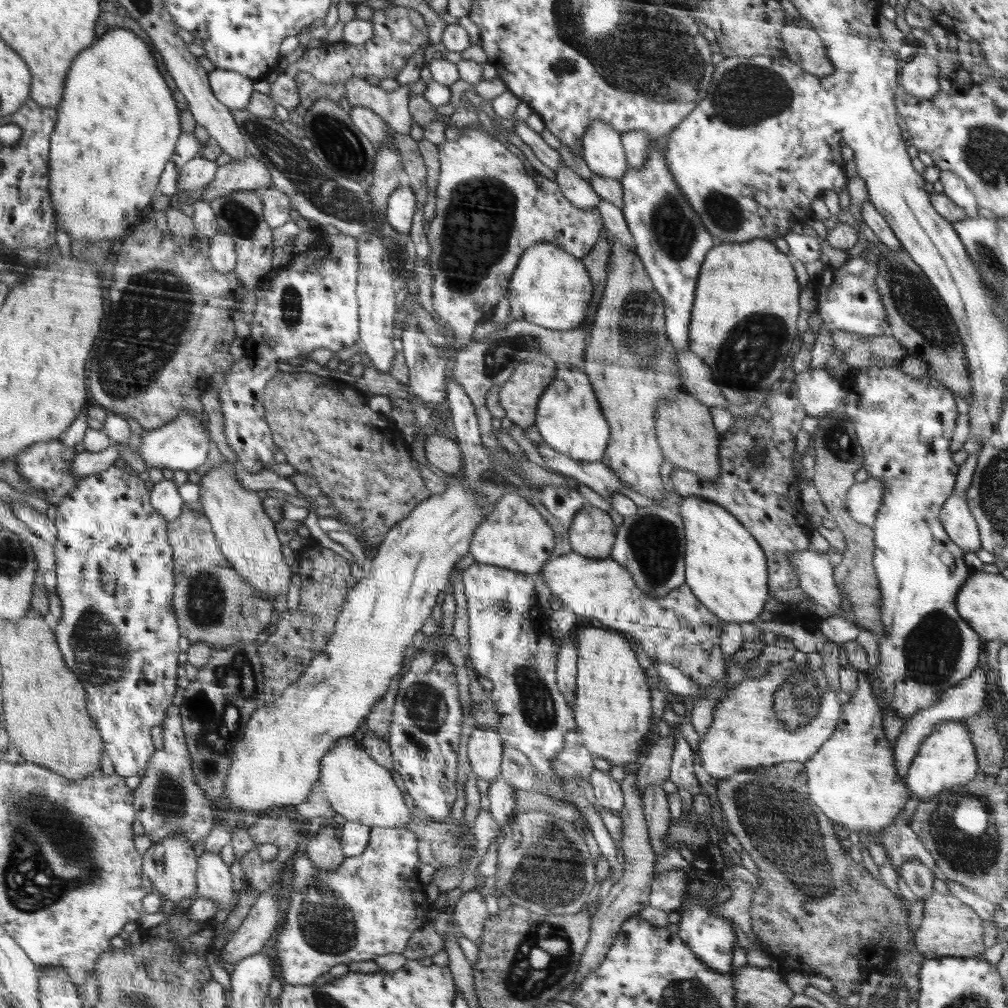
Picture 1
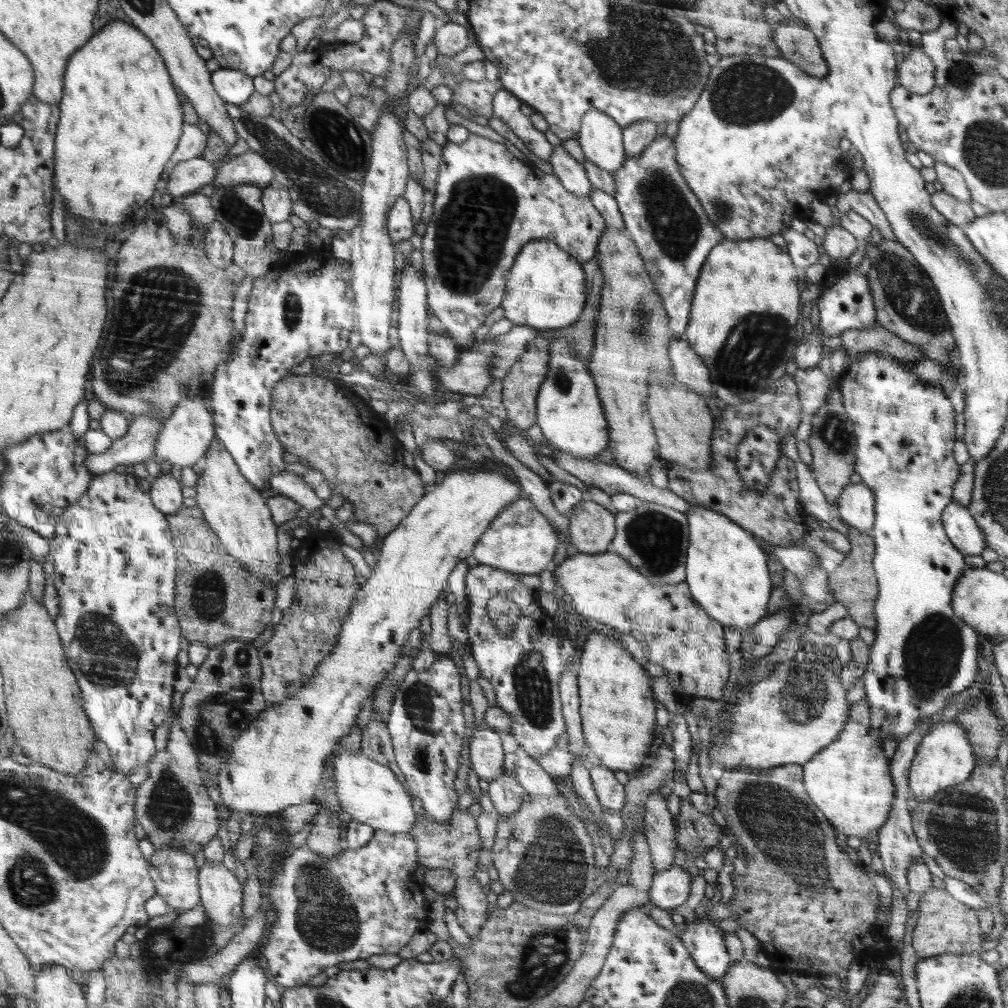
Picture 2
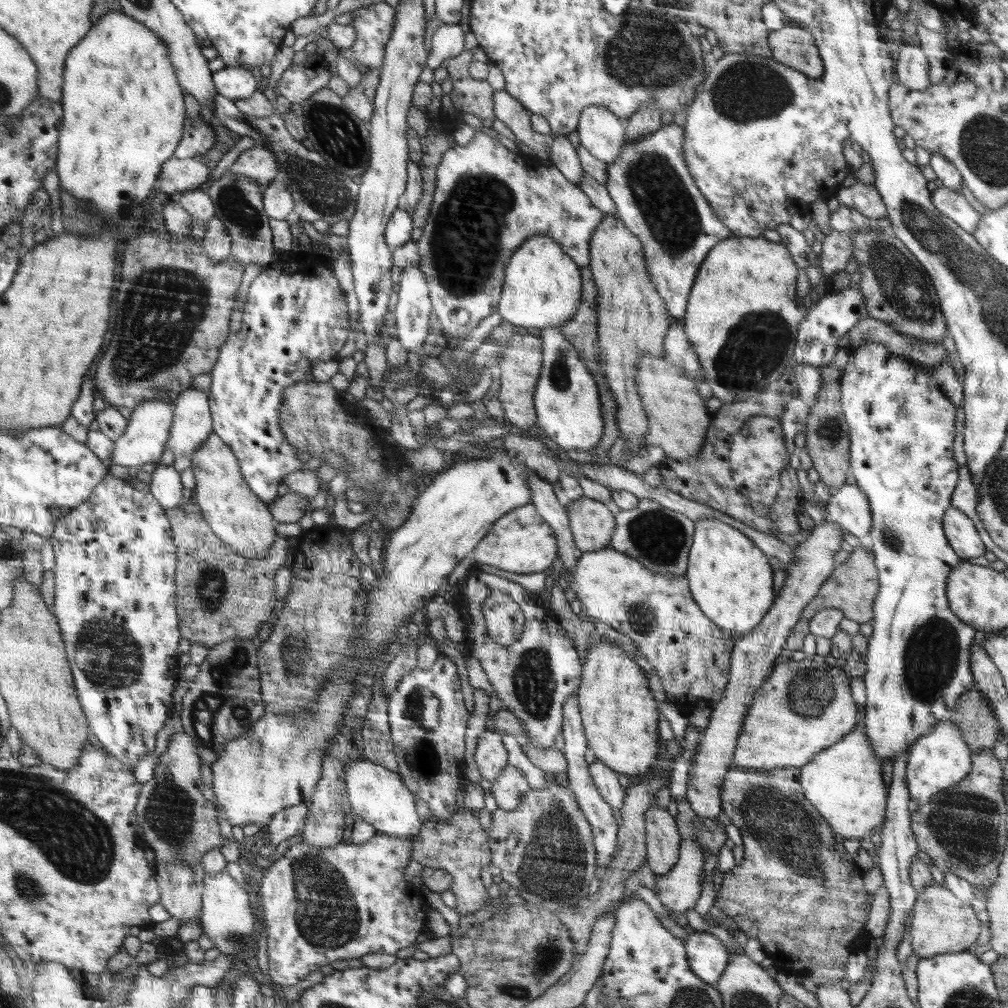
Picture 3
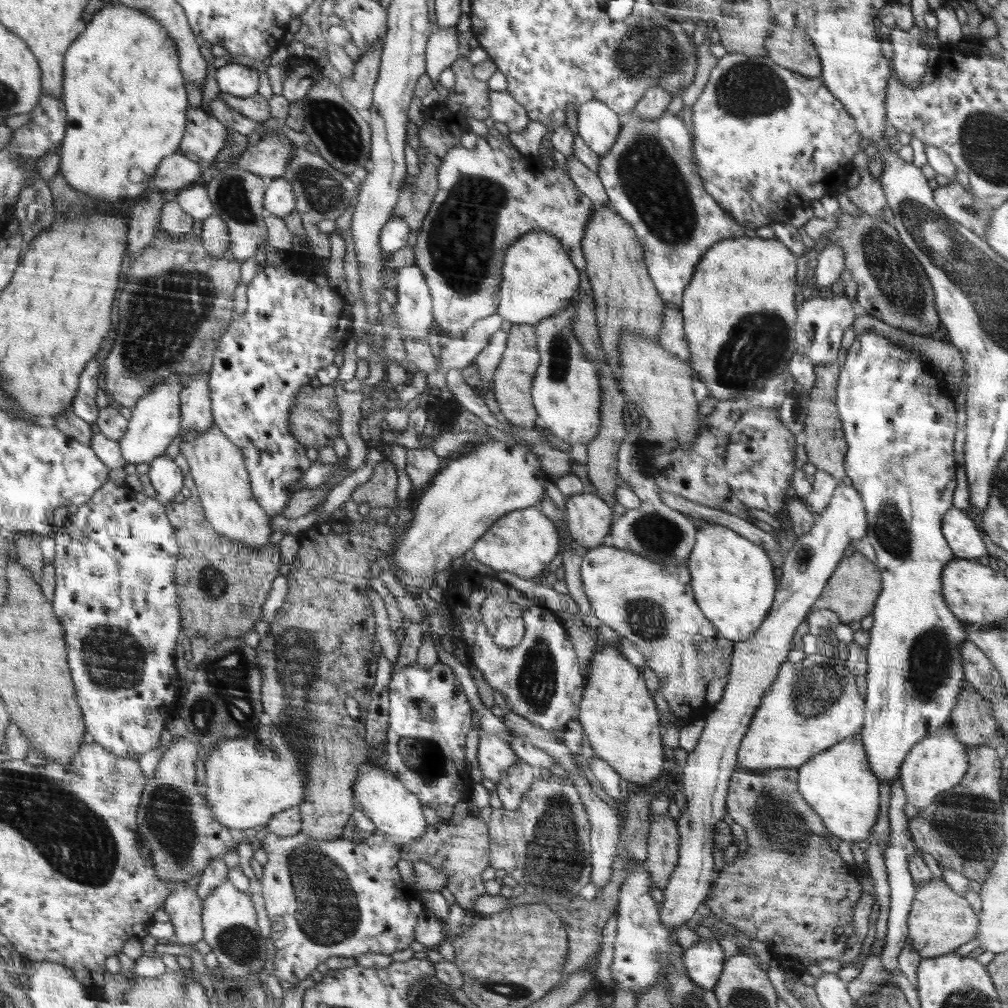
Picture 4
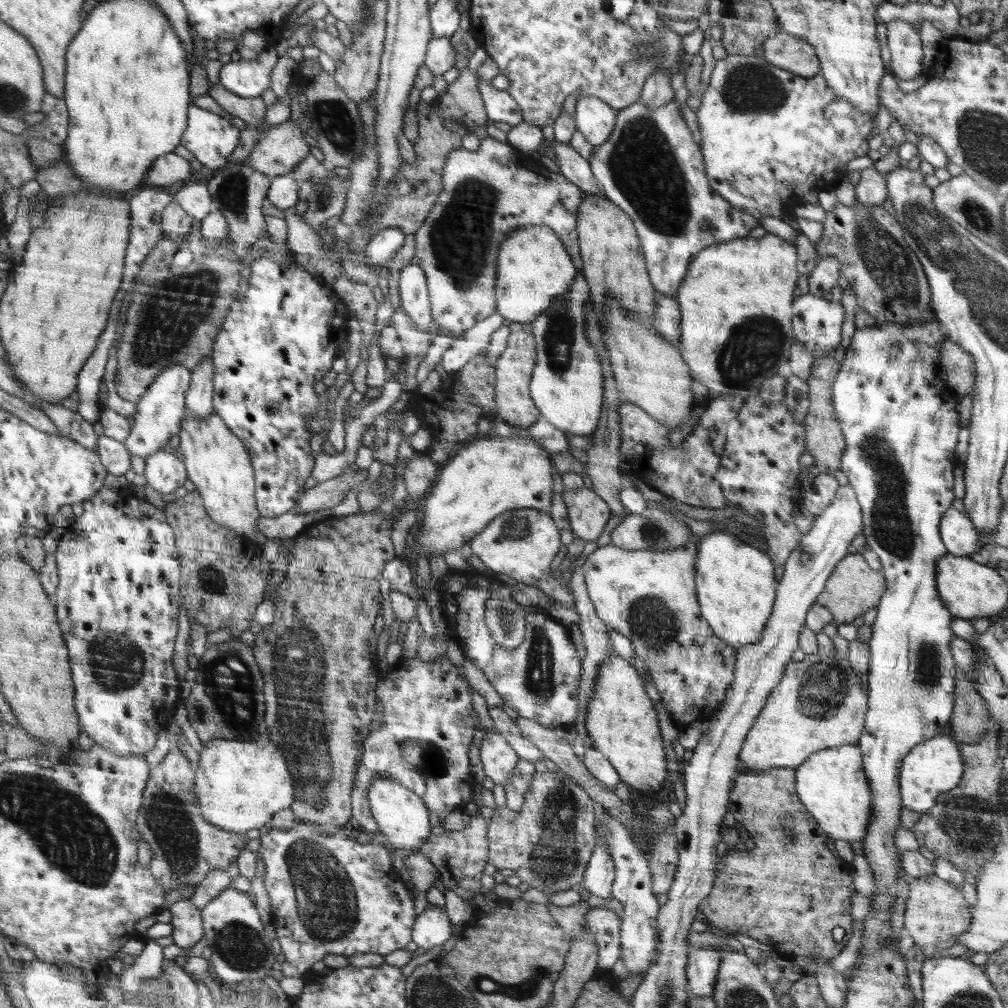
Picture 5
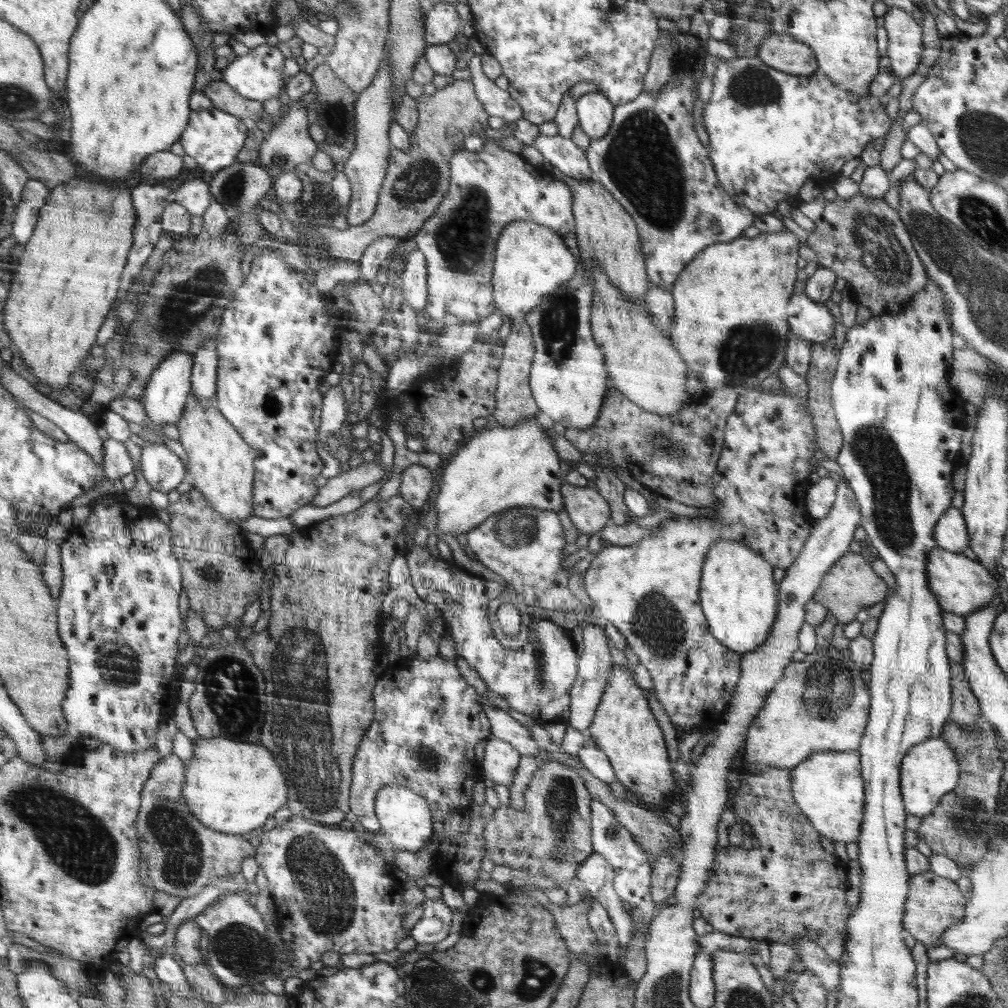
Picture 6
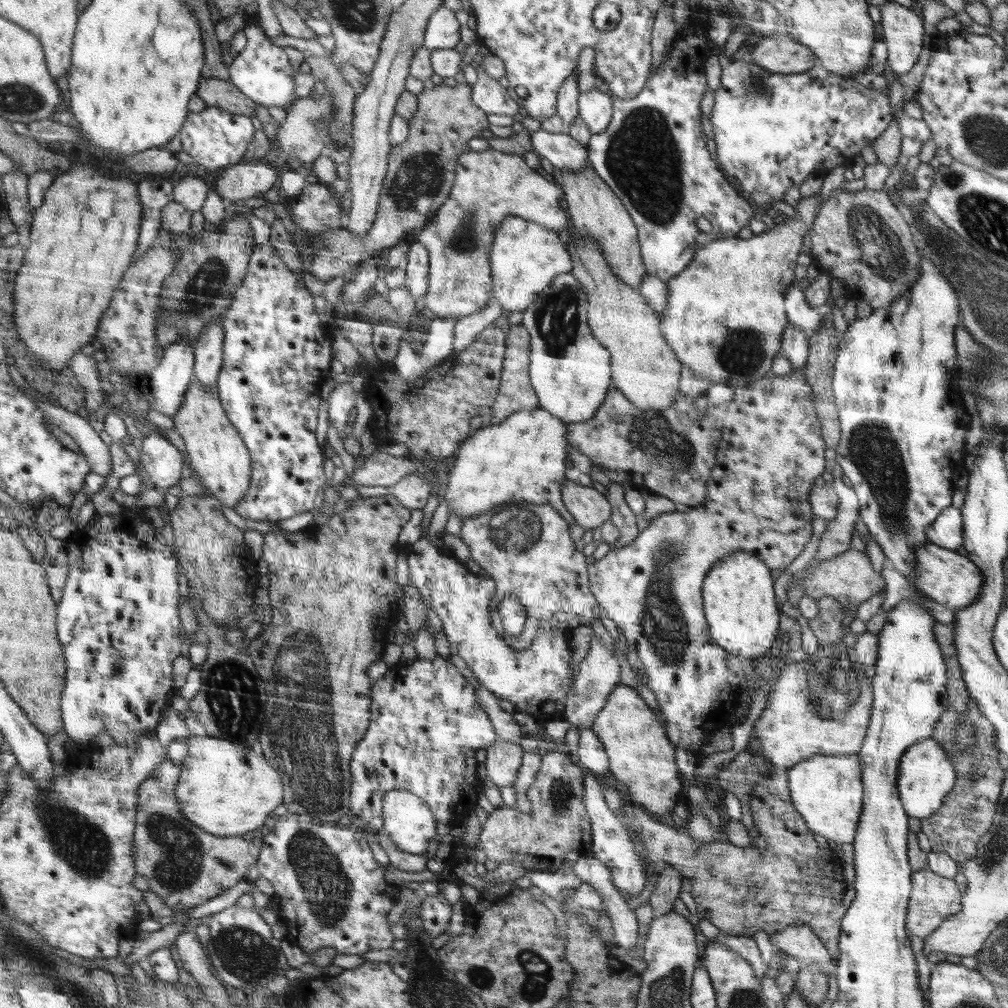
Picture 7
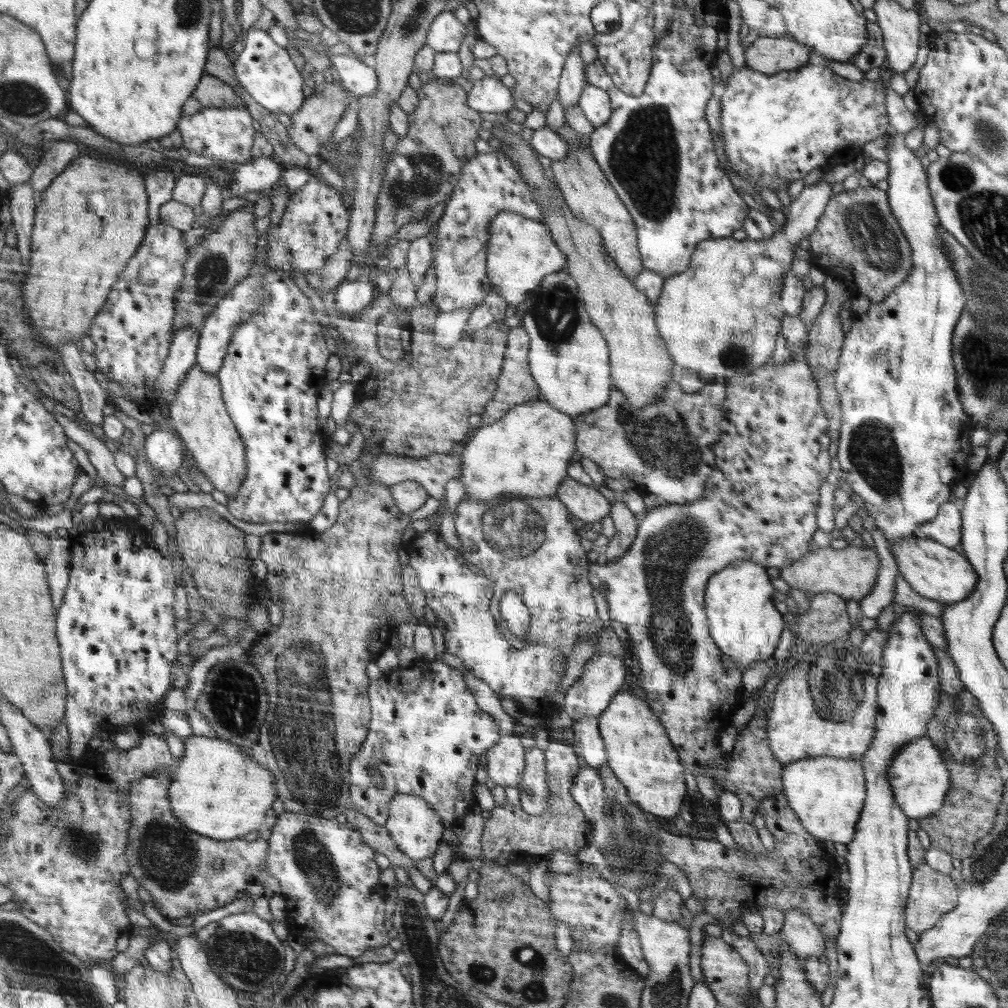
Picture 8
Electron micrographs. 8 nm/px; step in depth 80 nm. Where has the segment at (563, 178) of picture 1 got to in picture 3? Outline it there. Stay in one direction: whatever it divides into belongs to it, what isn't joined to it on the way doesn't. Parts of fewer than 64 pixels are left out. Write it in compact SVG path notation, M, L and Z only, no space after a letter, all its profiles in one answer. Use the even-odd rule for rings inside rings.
M560 135L551 140L552 146L547 157L549 157L558 170L568 179L568 182L574 183L581 188L581 178L587 176L581 167L579 156L576 149L566 135Z

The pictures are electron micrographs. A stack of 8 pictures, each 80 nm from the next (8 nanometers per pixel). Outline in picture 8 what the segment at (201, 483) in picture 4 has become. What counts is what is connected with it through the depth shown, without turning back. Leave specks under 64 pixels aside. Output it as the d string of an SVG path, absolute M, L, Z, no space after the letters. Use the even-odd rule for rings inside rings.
M196 364L188 370L184 380L180 382L168 407L169 423L177 430L187 450L193 454L198 470L206 475L207 480L212 482L214 488L222 491L227 497L238 492L247 476L245 443L225 406L224 392L221 390L220 379L217 375L206 373Z

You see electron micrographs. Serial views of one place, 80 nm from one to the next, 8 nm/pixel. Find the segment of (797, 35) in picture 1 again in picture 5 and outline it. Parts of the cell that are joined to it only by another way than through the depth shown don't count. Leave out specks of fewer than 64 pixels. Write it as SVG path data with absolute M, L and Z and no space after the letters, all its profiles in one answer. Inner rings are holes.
M777 29L775 35L765 41L761 54L766 61L782 67L800 77L810 78L821 70L816 48L806 39L795 37Z

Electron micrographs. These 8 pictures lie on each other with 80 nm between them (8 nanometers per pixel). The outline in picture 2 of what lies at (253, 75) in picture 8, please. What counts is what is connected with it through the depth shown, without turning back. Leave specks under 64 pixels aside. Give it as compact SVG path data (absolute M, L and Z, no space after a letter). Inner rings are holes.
M221 68L211 73L213 88L225 104L242 106L254 94L252 77L244 71Z

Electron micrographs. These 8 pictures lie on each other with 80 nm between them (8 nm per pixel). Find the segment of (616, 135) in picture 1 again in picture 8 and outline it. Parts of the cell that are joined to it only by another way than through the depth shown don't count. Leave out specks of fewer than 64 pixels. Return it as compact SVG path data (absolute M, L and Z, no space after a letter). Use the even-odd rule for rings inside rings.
M588 84L582 90L578 106L594 128L606 125L612 113L608 94L597 86Z

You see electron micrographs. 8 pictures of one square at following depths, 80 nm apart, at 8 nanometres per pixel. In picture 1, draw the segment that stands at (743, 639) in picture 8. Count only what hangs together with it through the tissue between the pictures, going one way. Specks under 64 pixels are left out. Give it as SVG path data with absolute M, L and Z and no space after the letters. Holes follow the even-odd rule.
M701 496L682 498L679 513L684 523L685 584L701 604L726 623L750 623L762 614L768 598L769 568L765 552L753 535L724 506Z

